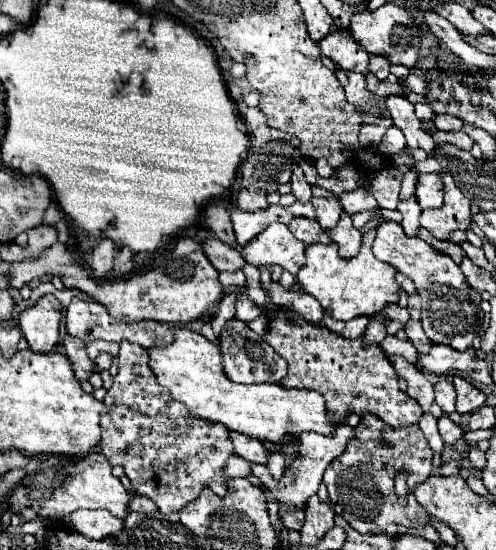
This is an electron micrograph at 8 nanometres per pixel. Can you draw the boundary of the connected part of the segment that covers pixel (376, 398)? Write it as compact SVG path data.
M276 310L268 322L268 334L264 338L276 354L288 362L288 374L280 382L284 388L316 390L324 396L328 418L344 422L350 414L374 414L386 424L400 428L418 424L422 418L422 408L416 400L408 398L398 388L398 374L392 368L388 356L380 346L364 346L360 340L348 340L326 326L312 326L288 310Z

